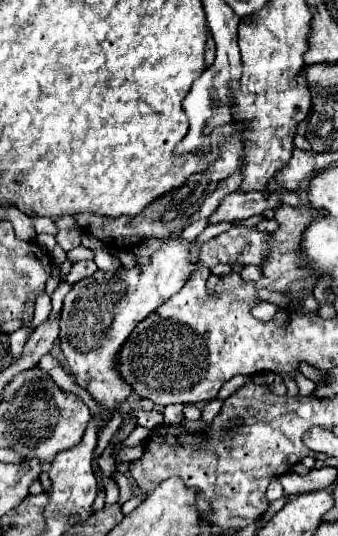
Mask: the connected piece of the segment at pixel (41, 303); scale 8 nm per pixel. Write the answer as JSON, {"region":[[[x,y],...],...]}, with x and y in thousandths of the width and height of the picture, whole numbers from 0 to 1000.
{"region":[[[127,545],[109,552],[109,563],[104,563],[104,586],[98,586],[98,612],[115,608],[127,597],[139,597],[151,582],[151,560],[145,560],[145,549]]]}

